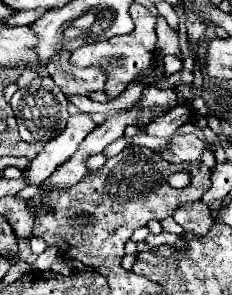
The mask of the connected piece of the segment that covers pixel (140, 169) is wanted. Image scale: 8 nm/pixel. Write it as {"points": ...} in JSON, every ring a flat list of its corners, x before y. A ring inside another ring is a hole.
{"points":[[129,145,119,155,107,159,107,163,93,173,87,173,77,185,67,189,55,189,43,197,41,213,35,217,33,237,41,237,49,247,57,247,63,259,79,259,85,267,95,267,107,279,115,279,121,273,121,261,125,257,125,243,133,231,145,227,151,219,163,221,175,213,177,207,201,199,211,187,211,173,201,165,175,165,165,161,157,151,147,147],[179,171,189,171,191,191,175,189,167,183,167,177],[77,213,91,213,93,225,87,229,75,229,69,225,69,217]]}

